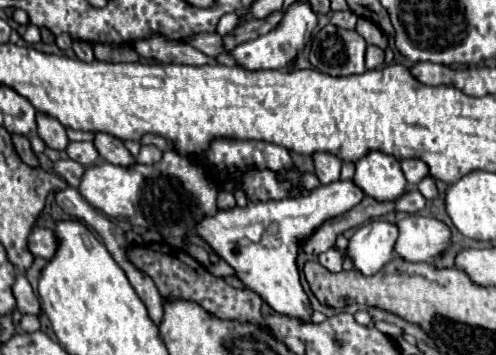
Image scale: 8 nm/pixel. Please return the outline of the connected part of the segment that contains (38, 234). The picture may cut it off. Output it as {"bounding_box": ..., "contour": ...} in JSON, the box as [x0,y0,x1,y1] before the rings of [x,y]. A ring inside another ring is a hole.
{"bounding_box":[28,228,56,260],"contour":[[[32,228],[30,236],[28,236],[28,250],[34,254],[34,256],[42,256],[48,260],[54,256],[56,252],[56,238],[54,238],[54,232],[48,230],[48,228]]]}

